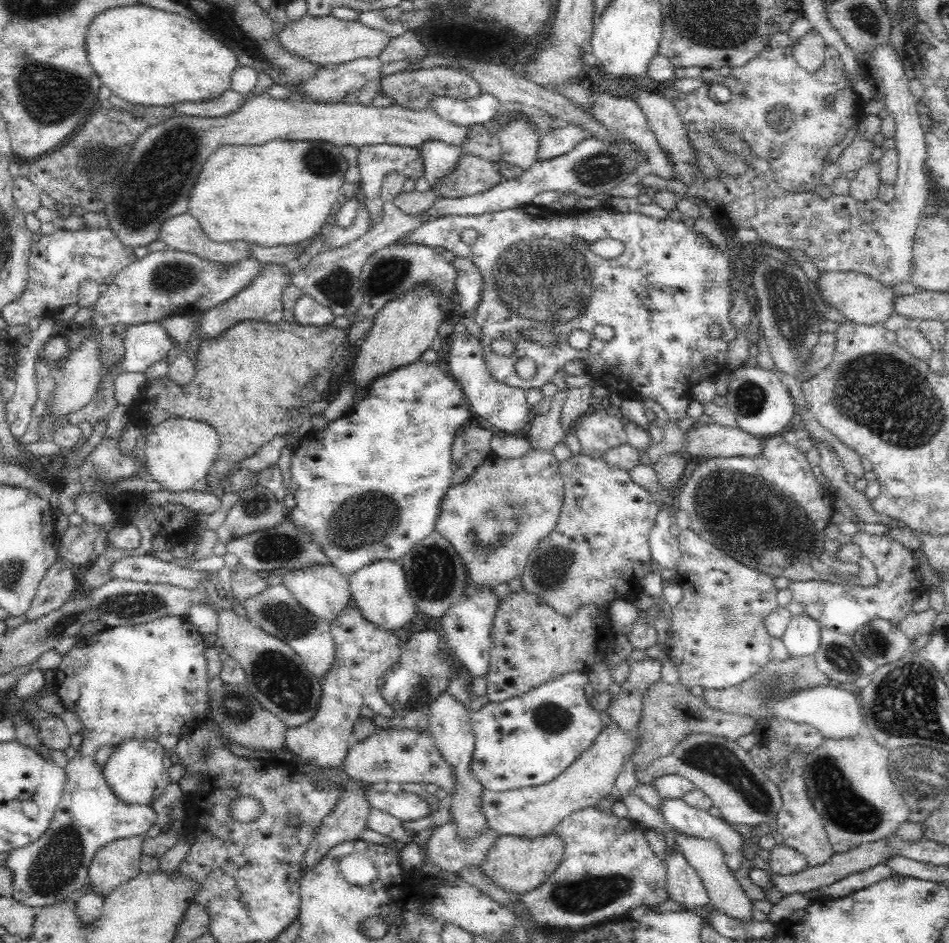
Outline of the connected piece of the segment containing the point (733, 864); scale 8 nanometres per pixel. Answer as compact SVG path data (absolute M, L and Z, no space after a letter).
M660 798L660 816L682 834L708 839L722 847L726 865L732 873L736 872L742 860L742 836L720 817L712 816L709 811L690 806L683 798Z

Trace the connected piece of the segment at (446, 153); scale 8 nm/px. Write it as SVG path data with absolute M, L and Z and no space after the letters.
M426 140L419 148L425 164L425 177L431 186L440 184L461 158L461 146L444 143L440 140Z

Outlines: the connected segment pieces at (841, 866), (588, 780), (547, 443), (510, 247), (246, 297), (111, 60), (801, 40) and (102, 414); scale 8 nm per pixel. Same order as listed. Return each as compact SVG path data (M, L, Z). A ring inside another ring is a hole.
M879 839L877 842L870 842L862 846L855 847L854 849L846 850L843 853L834 853L830 856L828 862L820 864L818 866L806 866L806 868L797 873L780 874L774 873L770 874L770 883L772 887L776 887L782 896L788 896L794 893L804 893L811 890L817 890L821 886L826 886L835 880L844 878L852 872L858 872L858 870L866 870L870 866L875 864L882 864L882 860L886 860L888 856L892 856L892 851L888 846L885 846L885 842Z
M610 720L598 732L592 746L588 746L574 762L549 783L514 789L504 792L482 790L478 798L478 809L486 817L489 827L499 835L516 834L528 839L539 838L553 832L553 828L576 810L595 806L603 798L610 796L616 779L623 771L627 761L632 760L639 735L637 729L632 732L621 728L617 722Z
M560 389L553 396L551 405L545 413L533 412L523 435L531 448L552 450L558 442L565 441L569 435L561 423L561 410L567 399L566 389Z
M532 202L514 208L505 208L505 210L495 211L492 213L485 213L480 215L452 215L452 216L442 216L438 220L432 220L428 224L416 228L416 230L409 232L406 237L402 237L403 242L417 242L418 244L425 244L430 246L430 248L436 248L436 246L441 246L444 250L450 250L454 252L458 257L468 258L470 262L474 263L478 270L481 271L483 278L483 289L482 298L479 302L479 306L476 307L475 321L481 326L481 345L483 346L483 358L485 359L488 371L496 379L496 381L507 384L509 387L521 388L526 390L527 388L540 388L544 386L546 382L552 380L552 376L556 374L556 371L560 371L563 367L572 360L580 359L584 362L584 365L588 368L588 374L591 378L597 382L605 384L606 386L611 386L614 392L624 394L627 397L637 397L645 396L646 398L651 398L660 406L662 406L667 414L667 418L672 422L676 422L679 418L684 418L686 416L686 408L692 399L691 389L696 386L699 382L702 382L704 378L715 378L720 372L726 370L726 356L728 350L728 342L736 338L736 330L732 327L730 319L728 319L728 312L730 312L730 306L732 306L732 296L730 295L730 254L726 252L723 248L718 248L715 244L712 244L711 240L707 239L707 236L698 234L698 231L693 227L687 226L682 220L674 221L669 218L662 218L658 220L654 217L650 217L644 214L638 214L638 212L616 212L612 207L608 205L603 205L598 208L588 209L584 211L577 212L575 214L562 214L553 211L550 207L538 206ZM464 229L474 229L478 232L478 237L474 243L464 243L460 239L460 232ZM572 236L580 236L588 242L594 242L594 240L600 240L600 238L616 238L616 240L621 240L624 244L623 251L620 255L606 259L596 255L584 244L580 242L574 242ZM662 284L663 286L668 286L674 295L674 302L668 310L662 310L656 313L648 312L647 308L644 308L642 301L640 300L640 292L645 286ZM712 324L718 324L721 329L721 335L719 337L710 336L710 326ZM533 325L533 328L545 328L545 330L553 330L558 336L559 341L555 345L545 346L542 348L540 344L536 342L526 341L524 335L520 333L519 328L527 328ZM599 325L606 325L614 330L614 335L609 341L601 341L594 334L594 328ZM580 329L586 330L591 335L591 342L589 347L586 349L576 349L572 347L568 342L568 335L572 334L573 330ZM496 338L504 338L504 340L511 340L516 347L516 351L513 356L500 356L492 351L492 340ZM520 358L530 358L536 364L536 374L534 378L530 380L520 380L520 376L516 374L516 360Z
M266 262L261 263L262 268L258 270L258 274L254 276L254 280L239 290L232 298L228 298L226 302L221 302L216 306L203 311L203 318L201 320L201 326L199 338L216 338L216 336L222 334L230 326L234 326L234 323L242 320L258 320L268 323L277 323L283 319L283 304L281 294L286 287L292 286L291 276L292 268L294 264L282 264L281 262Z
M130 4L102 10L92 18L84 36L86 56L101 85L128 104L168 107L185 101L203 102L230 93L231 77L238 67L230 48L200 25L182 15L150 5Z
M813 27L795 41L792 40L791 44L794 58L808 71L818 70L822 66L826 45L822 35Z
M104 375L99 382L99 389L95 393L86 406L78 408L76 412L71 412L68 418L68 424L81 426L86 421L92 426L102 421L107 422L108 417L114 412L114 409L119 405L114 397L114 383L110 375Z

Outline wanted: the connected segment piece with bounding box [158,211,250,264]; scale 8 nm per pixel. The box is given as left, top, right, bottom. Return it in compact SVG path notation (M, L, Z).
M188 211L185 214L178 214L176 217L168 218L167 222L164 222L160 231L158 231L158 238L168 244L169 248L191 252L192 254L197 254L200 258L214 262L230 264L230 262L238 262L238 259L250 256L247 242L214 242L210 240L200 227L198 220L193 218Z

